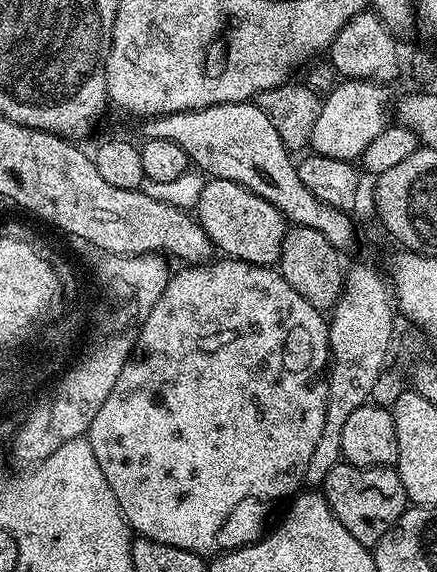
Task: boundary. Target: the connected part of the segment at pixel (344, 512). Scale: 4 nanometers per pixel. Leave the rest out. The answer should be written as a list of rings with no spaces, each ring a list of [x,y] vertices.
[[[338,464],[334,468],[330,468],[330,472],[324,477],[322,493],[330,504],[334,516],[342,524],[342,528],[346,528],[346,532],[350,532],[350,536],[354,536],[354,540],[358,540],[358,544],[369,548],[375,548],[379,544],[382,536],[386,536],[388,529],[401,518],[410,505],[406,496],[406,488],[402,488],[400,475],[396,473],[395,469],[387,466]]]

